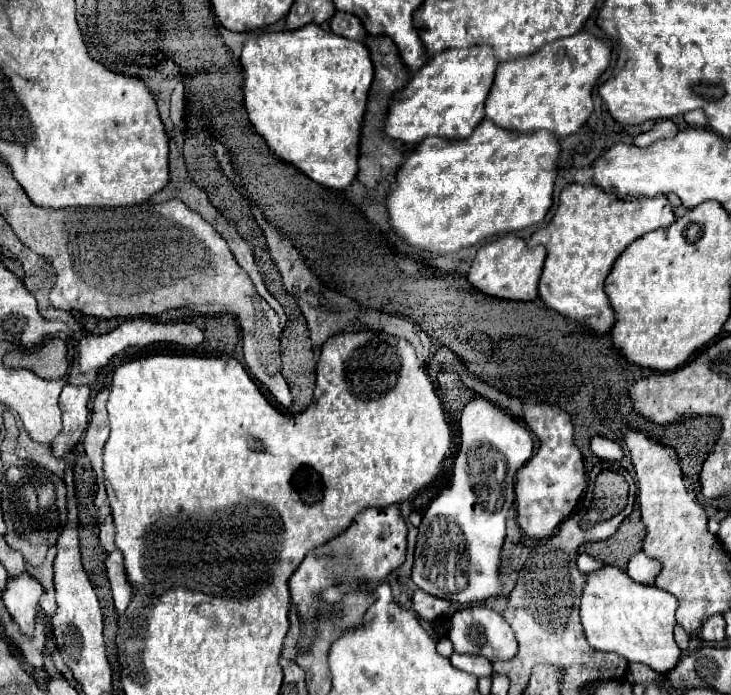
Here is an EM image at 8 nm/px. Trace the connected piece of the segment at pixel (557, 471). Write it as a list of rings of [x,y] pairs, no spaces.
[[[521,400],[523,422],[537,434],[541,446],[537,454],[517,472],[515,478],[515,500],[517,500],[517,522],[527,536],[543,538],[549,536],[557,524],[561,524],[577,507],[587,482],[583,458],[573,442],[573,420],[571,416],[553,404]]]

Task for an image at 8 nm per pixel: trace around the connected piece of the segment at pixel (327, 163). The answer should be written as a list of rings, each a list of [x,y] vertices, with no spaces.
[[[317,24],[297,30],[263,32],[245,42],[241,52],[243,104],[255,132],[285,162],[299,168],[311,180],[333,190],[345,190],[357,174],[357,142],[365,112],[367,90],[373,80],[373,64],[363,42],[325,32]]]

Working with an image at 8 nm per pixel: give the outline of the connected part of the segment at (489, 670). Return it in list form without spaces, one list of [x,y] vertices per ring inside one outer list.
[[[453,652],[449,660],[451,660],[451,664],[457,670],[463,670],[463,672],[473,674],[477,678],[493,674],[493,666],[491,666],[491,662],[487,658],[477,658],[477,656],[471,656],[471,654],[457,654],[457,652]]]

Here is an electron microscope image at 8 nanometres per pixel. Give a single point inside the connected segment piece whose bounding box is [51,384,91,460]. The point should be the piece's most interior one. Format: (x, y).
(73, 401)

